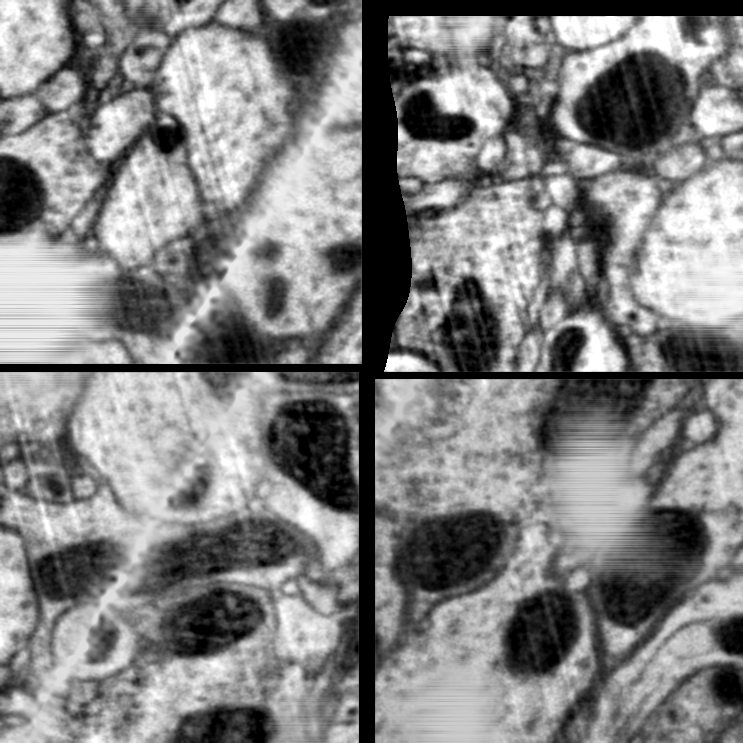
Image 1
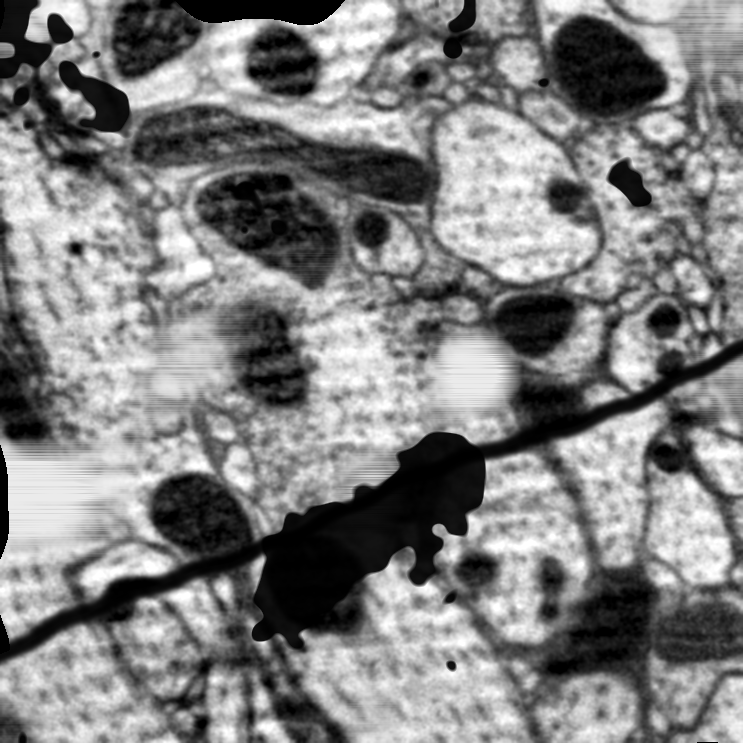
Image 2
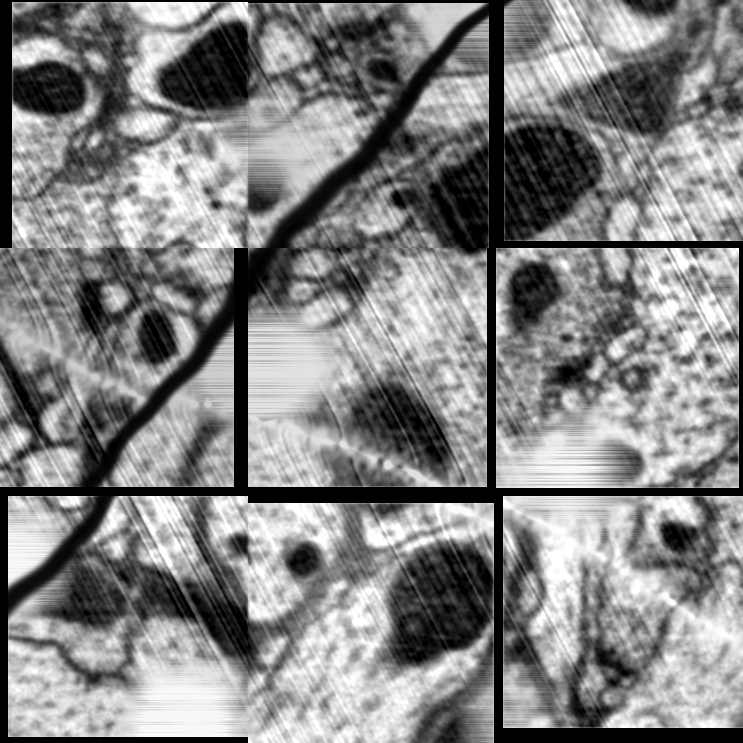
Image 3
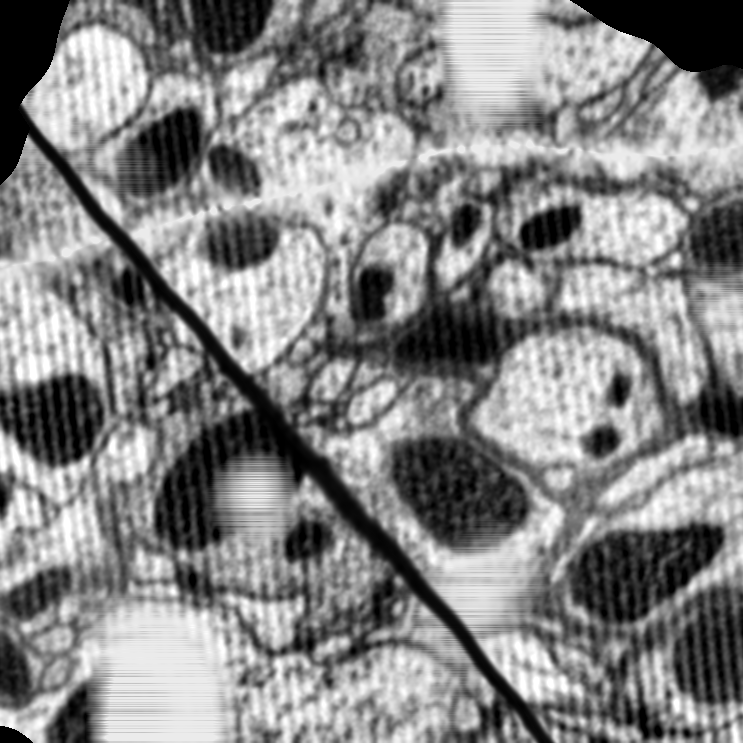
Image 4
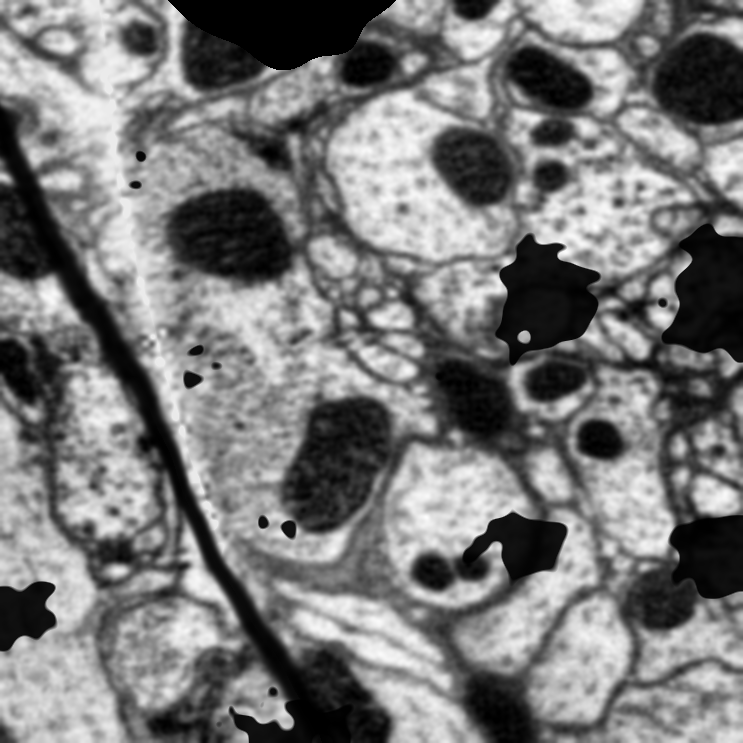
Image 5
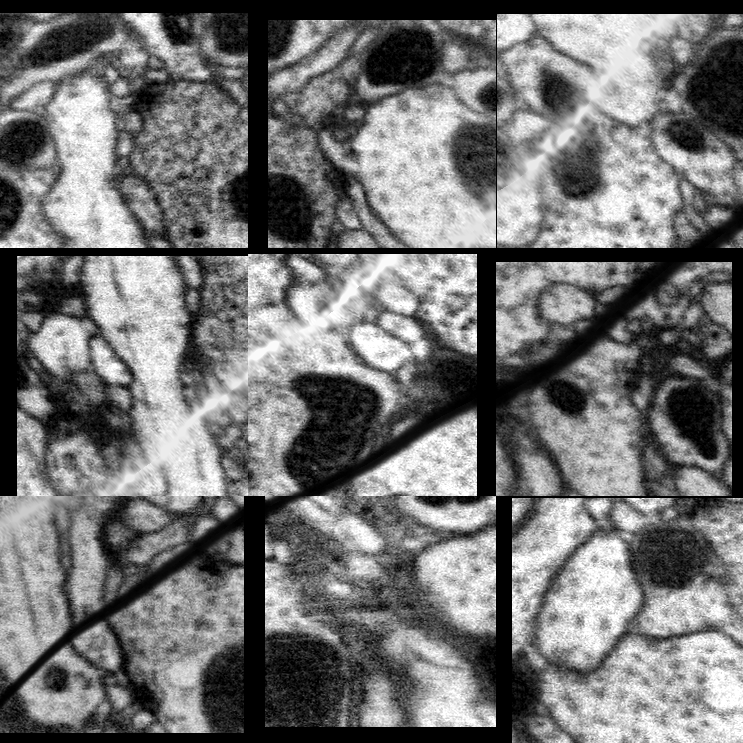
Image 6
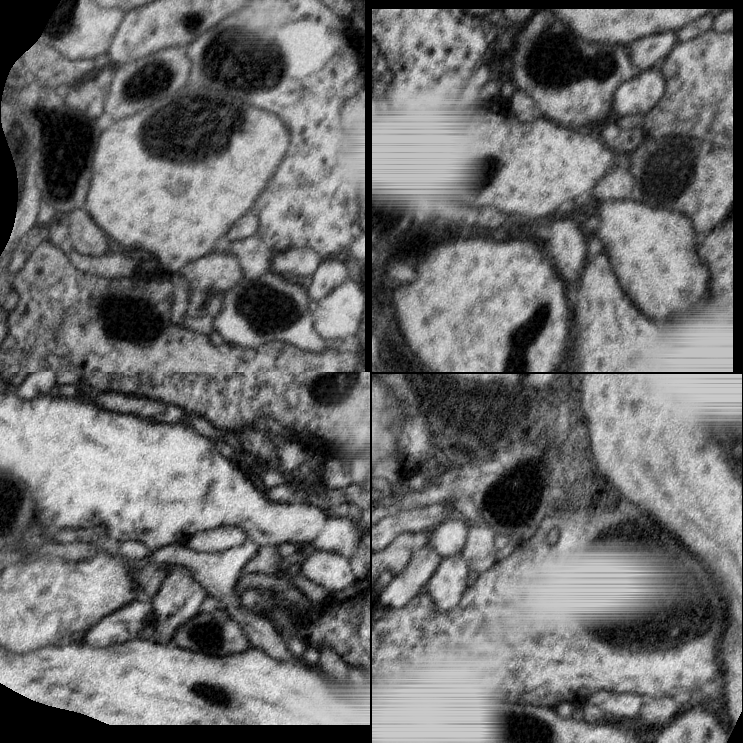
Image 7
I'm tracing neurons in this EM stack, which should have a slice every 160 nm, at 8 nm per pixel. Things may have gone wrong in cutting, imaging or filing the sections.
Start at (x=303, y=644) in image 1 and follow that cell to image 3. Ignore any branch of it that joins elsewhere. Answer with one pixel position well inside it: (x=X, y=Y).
(x=622, y=215)

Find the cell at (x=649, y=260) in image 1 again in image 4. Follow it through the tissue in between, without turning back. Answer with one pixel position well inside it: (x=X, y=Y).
(x=231, y=303)

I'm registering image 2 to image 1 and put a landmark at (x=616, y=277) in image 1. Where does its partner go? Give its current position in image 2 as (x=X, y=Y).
(x=618, y=250)

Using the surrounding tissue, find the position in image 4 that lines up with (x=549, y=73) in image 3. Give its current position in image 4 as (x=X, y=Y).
(x=110, y=486)

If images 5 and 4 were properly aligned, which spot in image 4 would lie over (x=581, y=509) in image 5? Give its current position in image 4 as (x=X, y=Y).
(x=588, y=276)

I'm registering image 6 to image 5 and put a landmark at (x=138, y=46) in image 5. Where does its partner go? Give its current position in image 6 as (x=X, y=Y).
(x=158, y=28)

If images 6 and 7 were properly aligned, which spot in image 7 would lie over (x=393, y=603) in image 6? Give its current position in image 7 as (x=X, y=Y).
(x=618, y=454)

